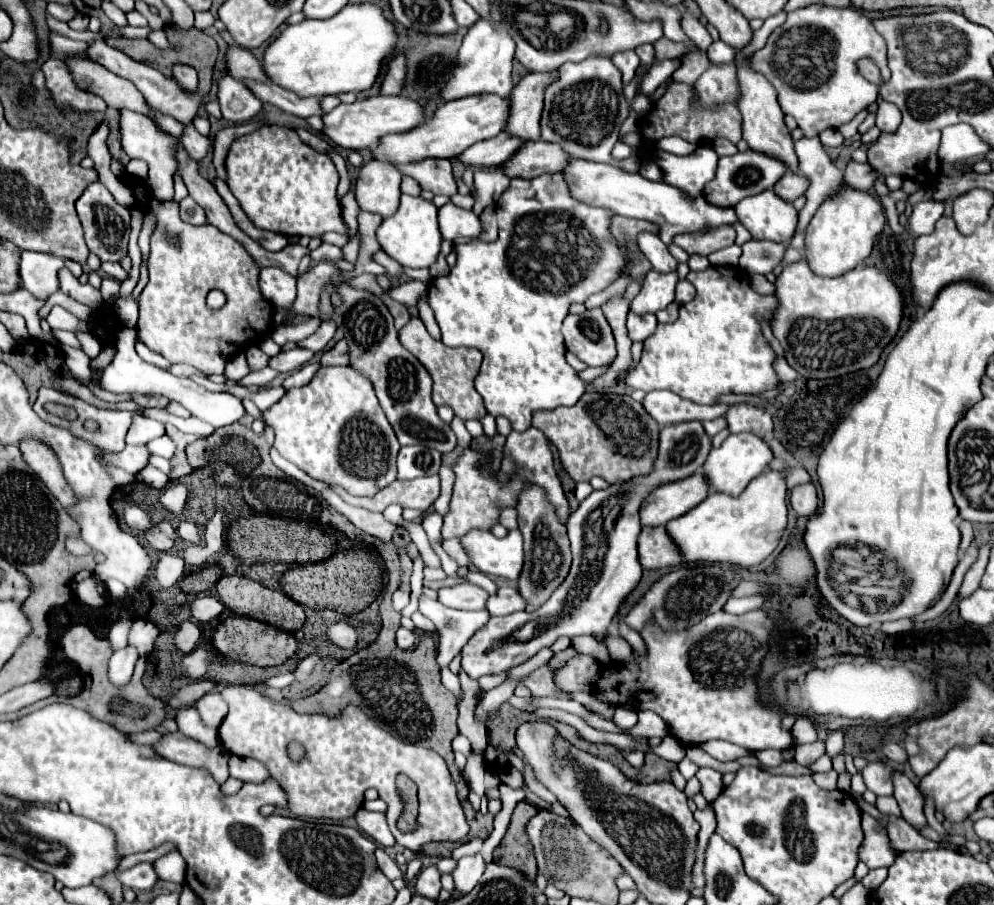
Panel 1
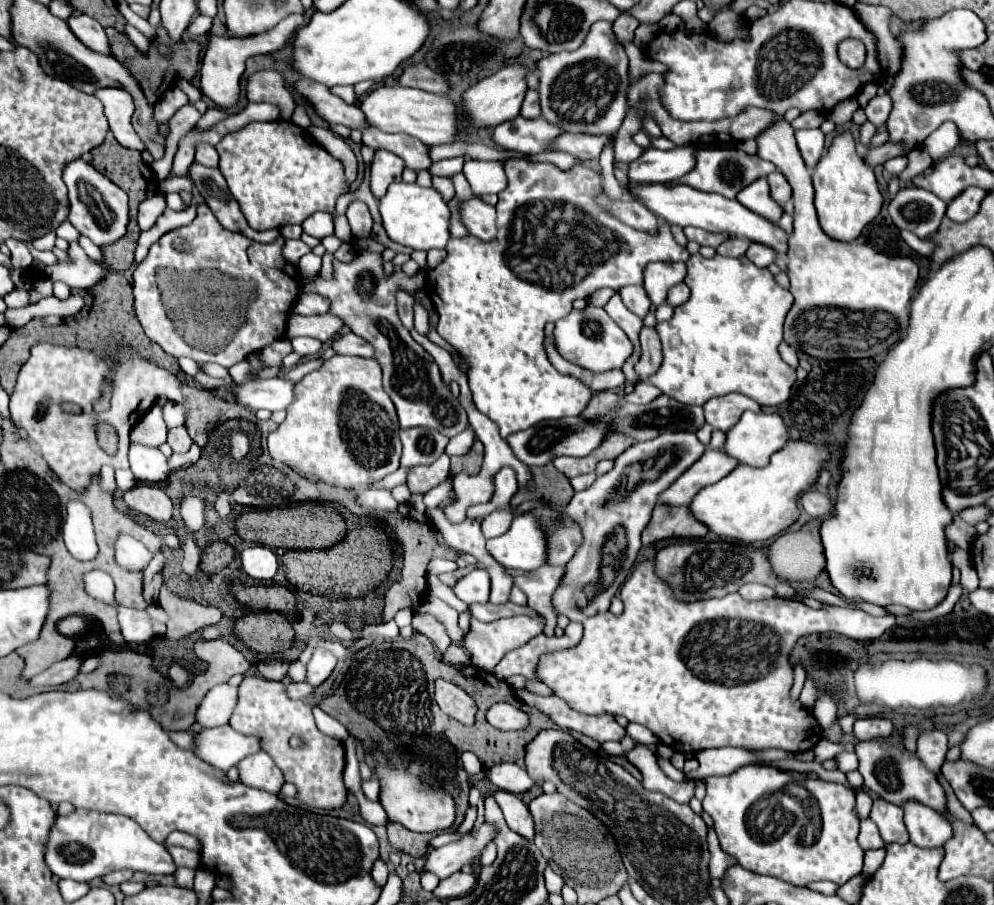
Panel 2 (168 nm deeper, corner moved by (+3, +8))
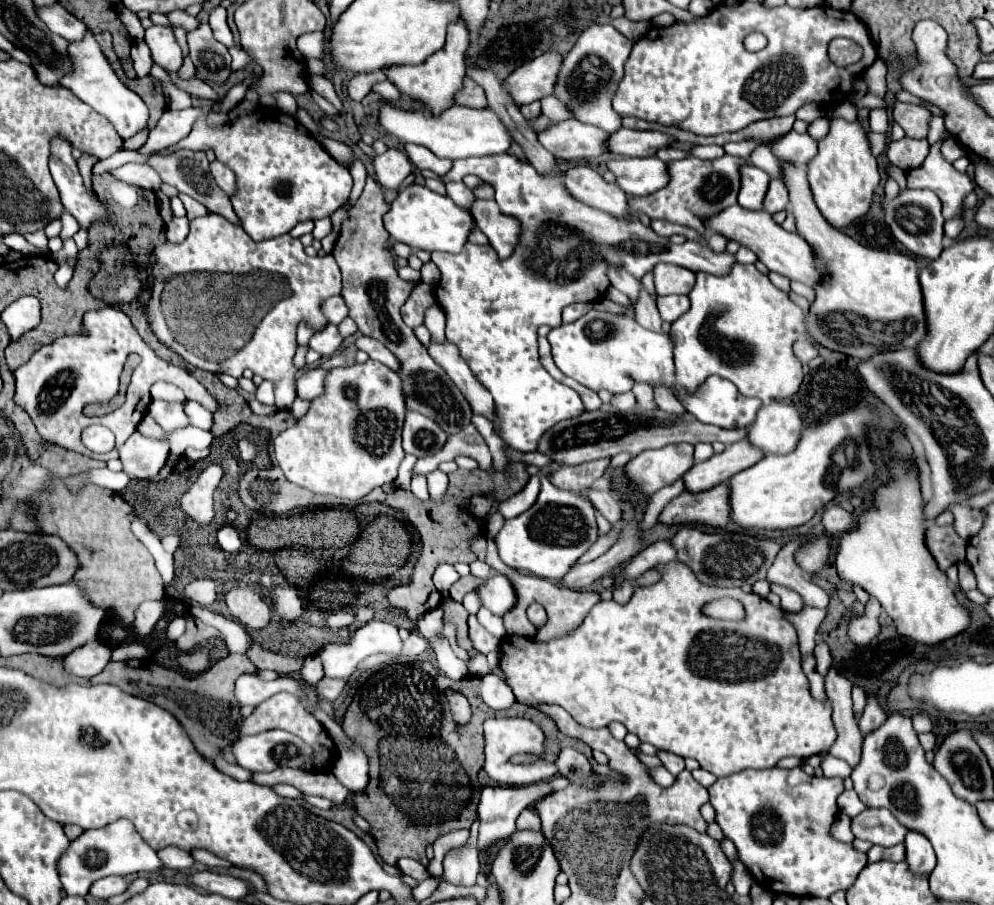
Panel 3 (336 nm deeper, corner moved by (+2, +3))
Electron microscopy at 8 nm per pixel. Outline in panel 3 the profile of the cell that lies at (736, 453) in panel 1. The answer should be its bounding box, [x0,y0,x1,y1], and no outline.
[749,401,803,455]

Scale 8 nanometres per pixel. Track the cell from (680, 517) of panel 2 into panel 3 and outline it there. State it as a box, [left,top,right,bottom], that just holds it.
[659,481,731,527]

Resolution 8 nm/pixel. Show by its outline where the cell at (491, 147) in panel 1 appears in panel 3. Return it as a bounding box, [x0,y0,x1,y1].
[537,119,611,161]

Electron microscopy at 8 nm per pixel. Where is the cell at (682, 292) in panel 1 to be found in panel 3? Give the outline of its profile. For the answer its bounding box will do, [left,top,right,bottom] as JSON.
[659,295,689,323]

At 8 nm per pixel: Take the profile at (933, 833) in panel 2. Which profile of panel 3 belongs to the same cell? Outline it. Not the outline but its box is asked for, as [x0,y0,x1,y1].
[905,831,937,875]

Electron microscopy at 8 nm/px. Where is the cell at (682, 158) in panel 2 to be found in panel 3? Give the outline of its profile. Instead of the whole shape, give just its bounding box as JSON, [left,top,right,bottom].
[607,157,669,195]

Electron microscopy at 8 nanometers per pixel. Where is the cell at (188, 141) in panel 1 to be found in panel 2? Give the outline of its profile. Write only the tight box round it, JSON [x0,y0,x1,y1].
[196,144,218,166]

